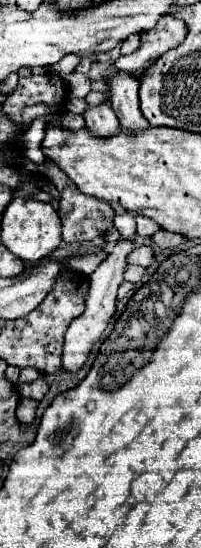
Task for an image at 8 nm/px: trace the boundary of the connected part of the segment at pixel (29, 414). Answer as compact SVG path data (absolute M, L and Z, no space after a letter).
M21 399L19 407L17 407L17 417L21 423L31 423L35 419L35 409L37 403L33 399Z

